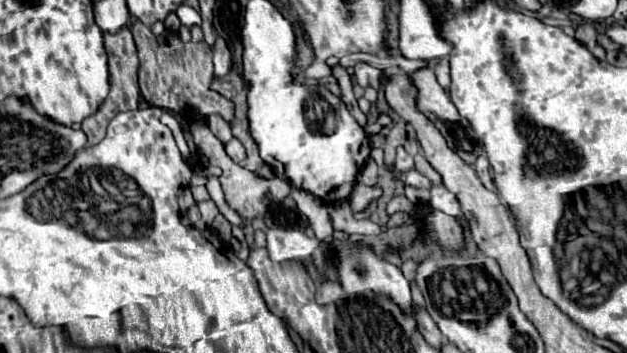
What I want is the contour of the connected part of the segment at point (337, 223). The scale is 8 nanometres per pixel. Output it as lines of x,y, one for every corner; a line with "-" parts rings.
340,201
336,205
330,205
328,211
330,211
330,217
332,217
334,229
346,231
350,235
352,233
360,233
360,235
376,235
376,233
380,233
380,225
376,225
368,217
366,219
356,219
350,205
348,205
348,201

